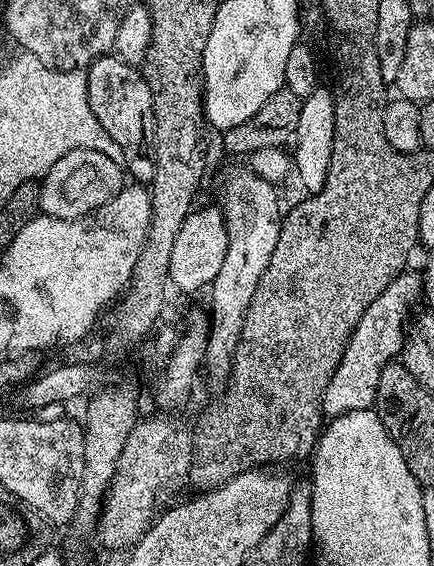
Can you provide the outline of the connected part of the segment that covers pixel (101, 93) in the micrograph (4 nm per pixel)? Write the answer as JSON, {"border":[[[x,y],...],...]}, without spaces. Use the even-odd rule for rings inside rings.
{"border":[[[111,53],[102,55],[90,64],[85,72],[88,101],[96,121],[120,145],[122,163],[131,180],[142,185],[154,181],[154,102],[152,89],[148,89],[146,76],[139,68],[128,65],[123,59]],[[130,170],[130,171],[129,171]]]}

